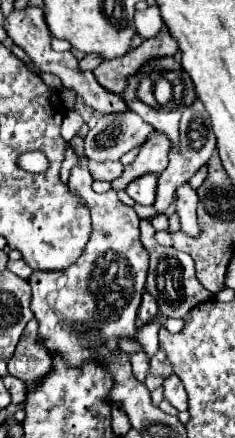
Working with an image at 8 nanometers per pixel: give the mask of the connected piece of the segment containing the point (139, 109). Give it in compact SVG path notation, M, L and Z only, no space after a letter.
M132 77L132 81L128 83L126 91L122 93L124 101L128 101L128 109L138 113L146 123L150 123L158 133L166 135L170 145L178 145L180 143L180 129L178 129L178 123L180 123L180 117L182 117L182 111L170 111L170 109L154 109L146 103L142 103L136 95L138 91L138 79Z

